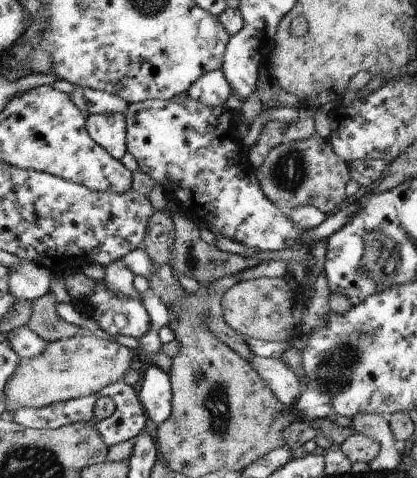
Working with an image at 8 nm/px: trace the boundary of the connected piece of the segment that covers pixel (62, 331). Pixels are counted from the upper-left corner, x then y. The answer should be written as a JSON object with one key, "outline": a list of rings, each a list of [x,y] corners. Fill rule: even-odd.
{"outline":[[[48,292],[44,296],[32,299],[33,310],[27,327],[36,332],[46,342],[53,342],[64,337],[72,338],[82,334],[92,334],[88,328],[69,324],[56,311],[56,295]]]}

